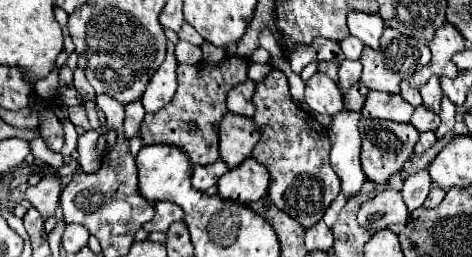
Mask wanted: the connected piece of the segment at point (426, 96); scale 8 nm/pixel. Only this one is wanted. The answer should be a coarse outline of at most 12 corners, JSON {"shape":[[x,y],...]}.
{"shape":[[432,77],[422,87],[424,107],[440,113],[440,79]]}

